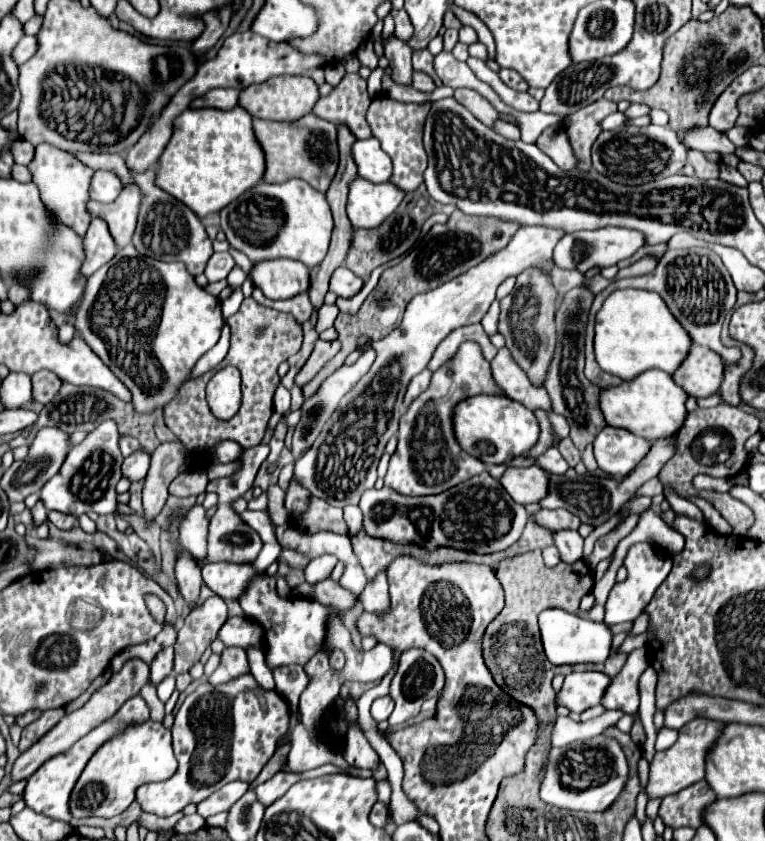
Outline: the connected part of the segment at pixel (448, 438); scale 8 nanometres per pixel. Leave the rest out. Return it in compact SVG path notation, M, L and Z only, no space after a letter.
M462 342L456 356L452 356L444 366L440 366L432 374L432 382L424 394L420 394L410 408L400 418L398 430L398 448L390 458L388 472L384 476L384 484L394 488L400 494L408 496L426 496L448 490L474 474L486 470L486 466L468 456L454 434L452 426L452 412L454 408L476 394L498 394L502 396L504 390L494 382L490 362L484 358L482 348L478 342Z

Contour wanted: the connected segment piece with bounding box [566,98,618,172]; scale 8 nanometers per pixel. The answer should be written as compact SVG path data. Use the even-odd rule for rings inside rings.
M600 98L594 104L588 104L588 106L584 106L578 112L568 116L570 122L568 122L566 134L570 140L572 152L578 160L578 170L588 172L592 168L590 148L592 148L594 140L598 138L598 134L602 132L600 120L604 120L608 114L616 112L616 108L618 108L616 102Z

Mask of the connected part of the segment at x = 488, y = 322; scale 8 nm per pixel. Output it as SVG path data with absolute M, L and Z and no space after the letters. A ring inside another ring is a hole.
M494 300L492 306L490 306L490 310L486 312L486 316L482 318L482 326L484 326L484 330L486 330L490 336L498 332L498 316L500 316L500 302Z

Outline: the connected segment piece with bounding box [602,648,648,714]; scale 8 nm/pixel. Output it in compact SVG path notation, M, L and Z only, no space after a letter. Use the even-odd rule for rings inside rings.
M638 648L630 652L624 668L620 670L620 676L612 678L612 684L608 686L608 692L602 700L604 708L608 710L622 710L626 714L634 714L640 704L640 688L638 680L642 672L648 668L648 656L644 648Z

